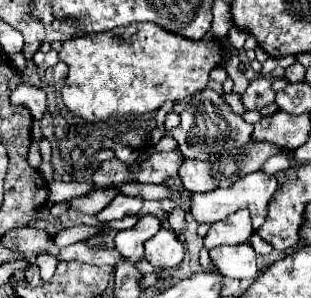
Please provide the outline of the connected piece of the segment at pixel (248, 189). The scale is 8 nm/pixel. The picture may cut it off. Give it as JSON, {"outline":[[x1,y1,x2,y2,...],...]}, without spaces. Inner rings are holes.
{"outline":[[257,171,253,175,245,175,241,177,237,183,233,183,231,187,227,189,213,189,213,191,207,191,207,193,197,193,193,195,193,207,191,207,191,213,197,221,201,223,215,223,215,221,221,221,225,219,227,215,235,213,237,209,249,209,251,213,251,219,253,219,253,229,259,229,261,223,265,223,265,215,267,215,267,203,271,199,271,195,277,191,279,183,273,175,267,175,263,171]]}

